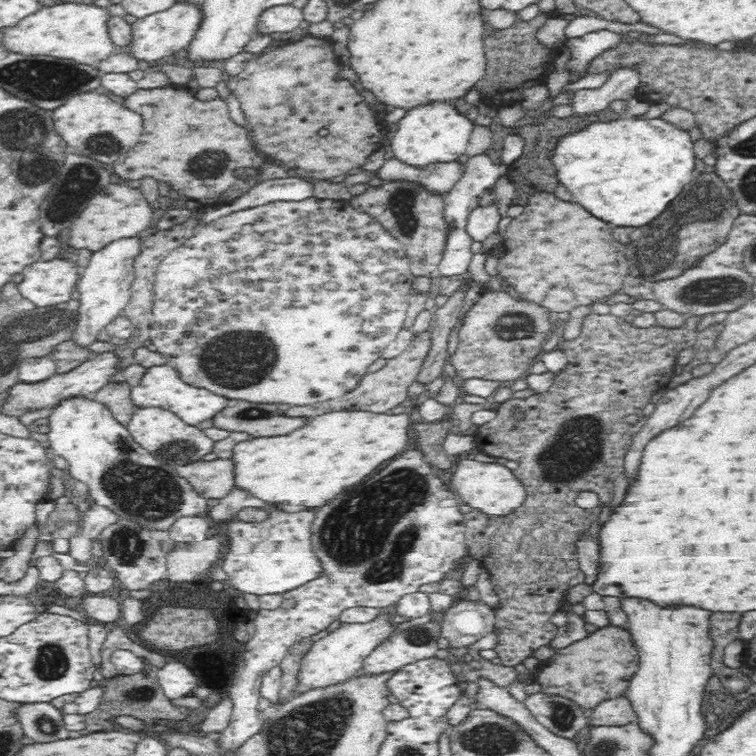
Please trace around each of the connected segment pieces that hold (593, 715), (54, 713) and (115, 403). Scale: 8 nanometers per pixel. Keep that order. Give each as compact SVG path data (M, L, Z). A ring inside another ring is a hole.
M625 694L598 703L592 710L587 711L588 724L592 727L624 726L638 719L630 699Z
M48 703L24 705L20 710L20 723L25 735L32 738L35 743L56 742L68 738L68 731L63 726L62 714L62 711Z
M115 381L107 384L91 397L105 404L112 411L113 417L126 426L137 409L131 399L131 387L127 382Z

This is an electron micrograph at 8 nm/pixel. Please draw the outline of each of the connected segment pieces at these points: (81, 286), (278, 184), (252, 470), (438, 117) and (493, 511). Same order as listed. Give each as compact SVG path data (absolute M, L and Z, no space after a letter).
M140 239L120 240L105 246L102 250L93 252L91 259L85 267L82 278L77 282L75 290L78 291L78 302L80 308L77 314L76 326L70 336L70 340L80 346L88 348L98 340L99 332L108 326L114 317L122 314L130 299L130 282L134 278L132 271L132 260L138 256L140 250Z
M298 176L294 178L276 178L259 182L248 194L238 198L236 202L227 205L213 207L203 214L204 223L213 222L216 218L224 216L224 214L232 214L244 208L252 208L252 206L260 206L268 202L276 202L276 200L292 200L292 202L300 202L306 198L314 197L314 184L308 180Z
M410 409L391 411L388 414L374 414L374 412L330 412L310 420L308 426L294 430L286 436L272 436L272 438L252 438L242 442L234 448L233 461L236 463L235 484L253 494L256 498L270 504L302 504L308 508L324 506L328 500L342 494L346 488L356 486L380 464L394 460L400 452L406 451L408 446L408 428L412 425Z
M452 100L416 104L406 109L404 117L392 126L388 149L393 150L395 159L412 165L456 161L465 154L474 127L475 124L458 111Z
M461 460L446 485L459 502L468 504L472 509L490 517L509 517L526 502L528 497L525 486L512 470L499 463L482 463L479 460Z

